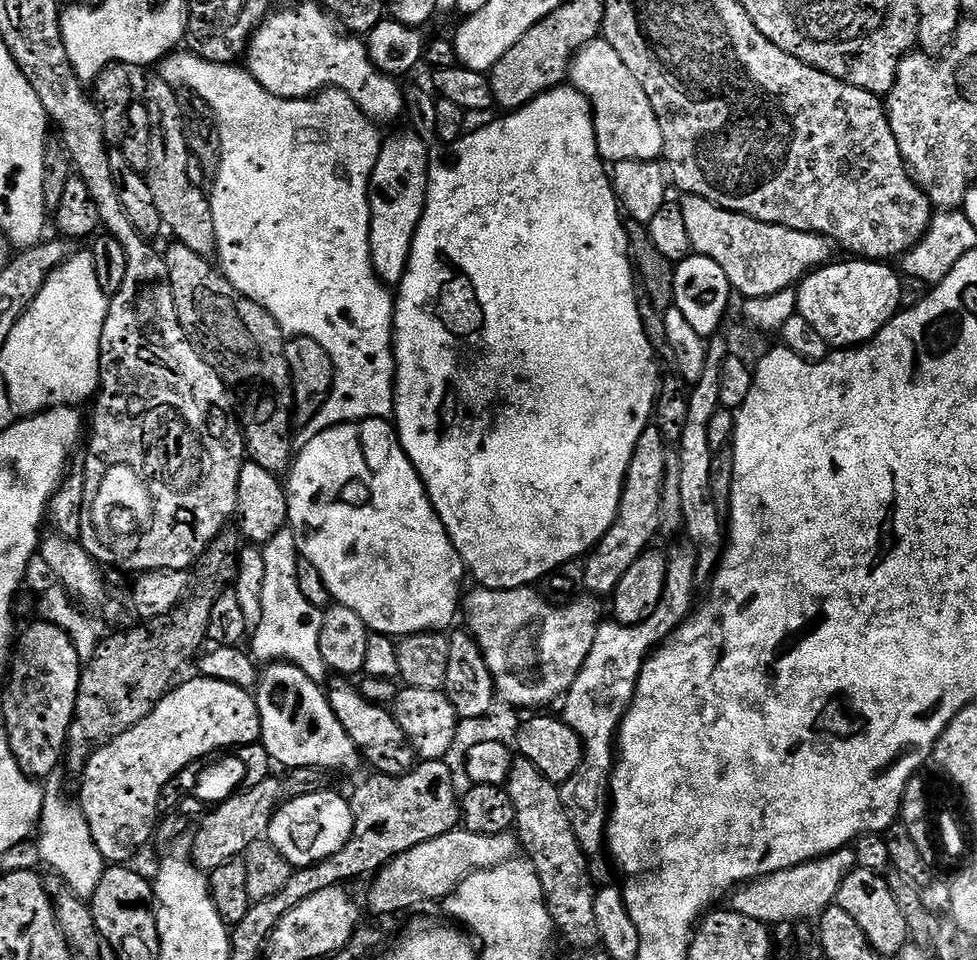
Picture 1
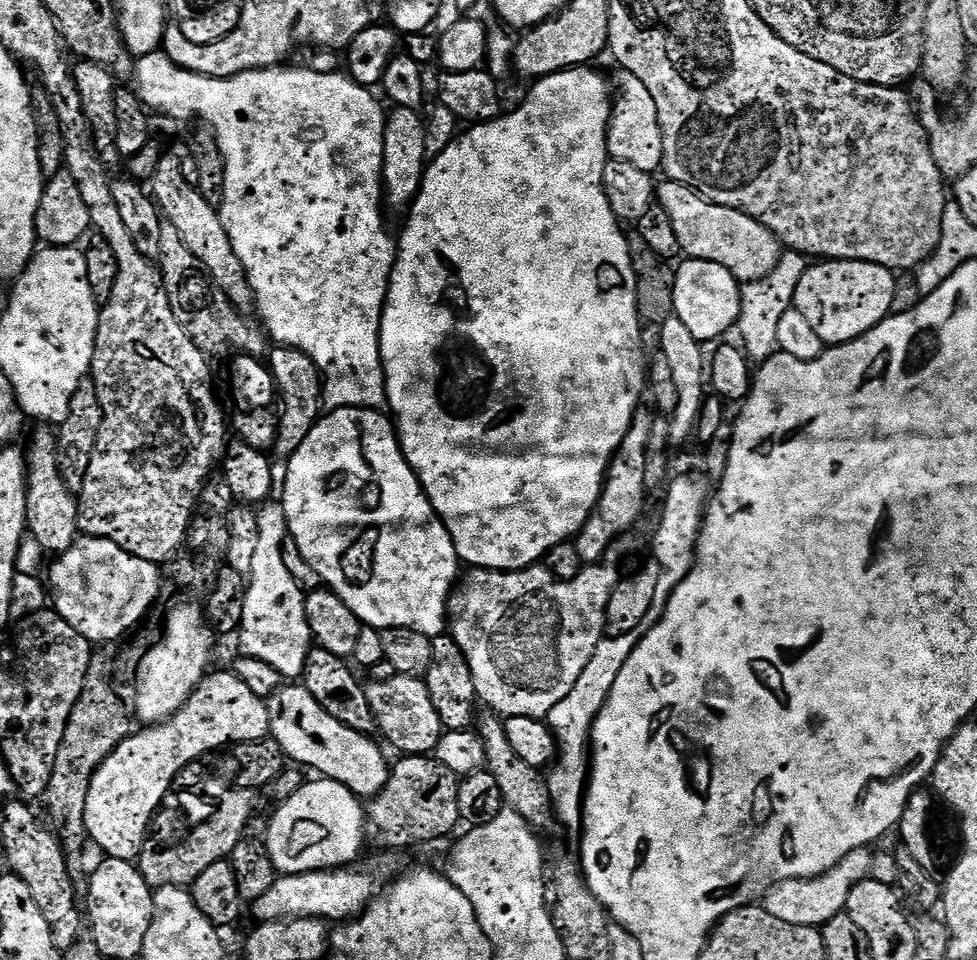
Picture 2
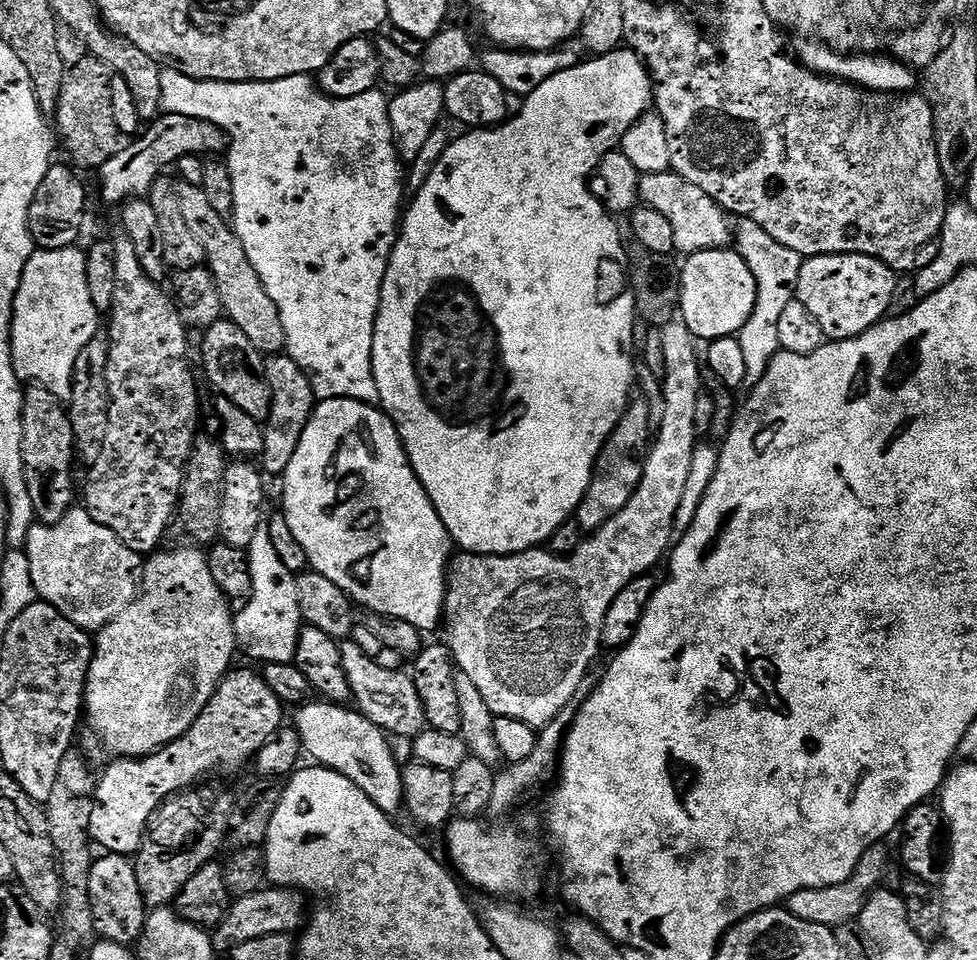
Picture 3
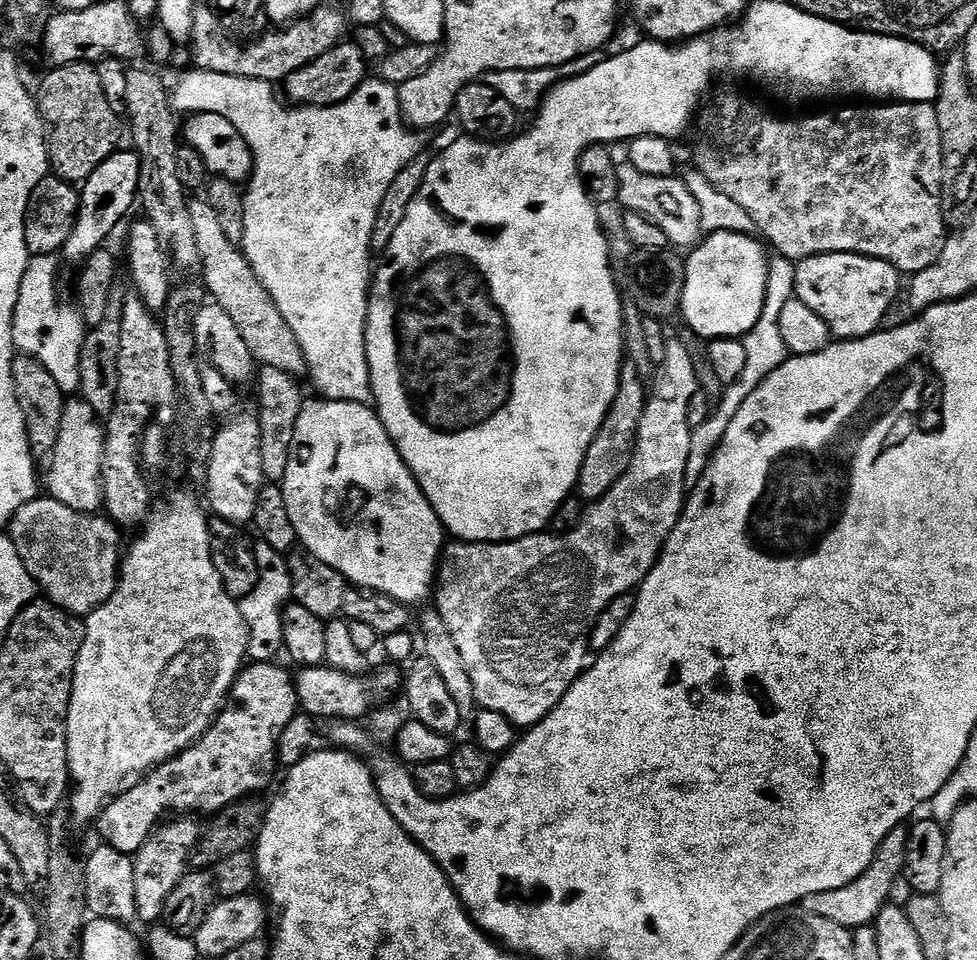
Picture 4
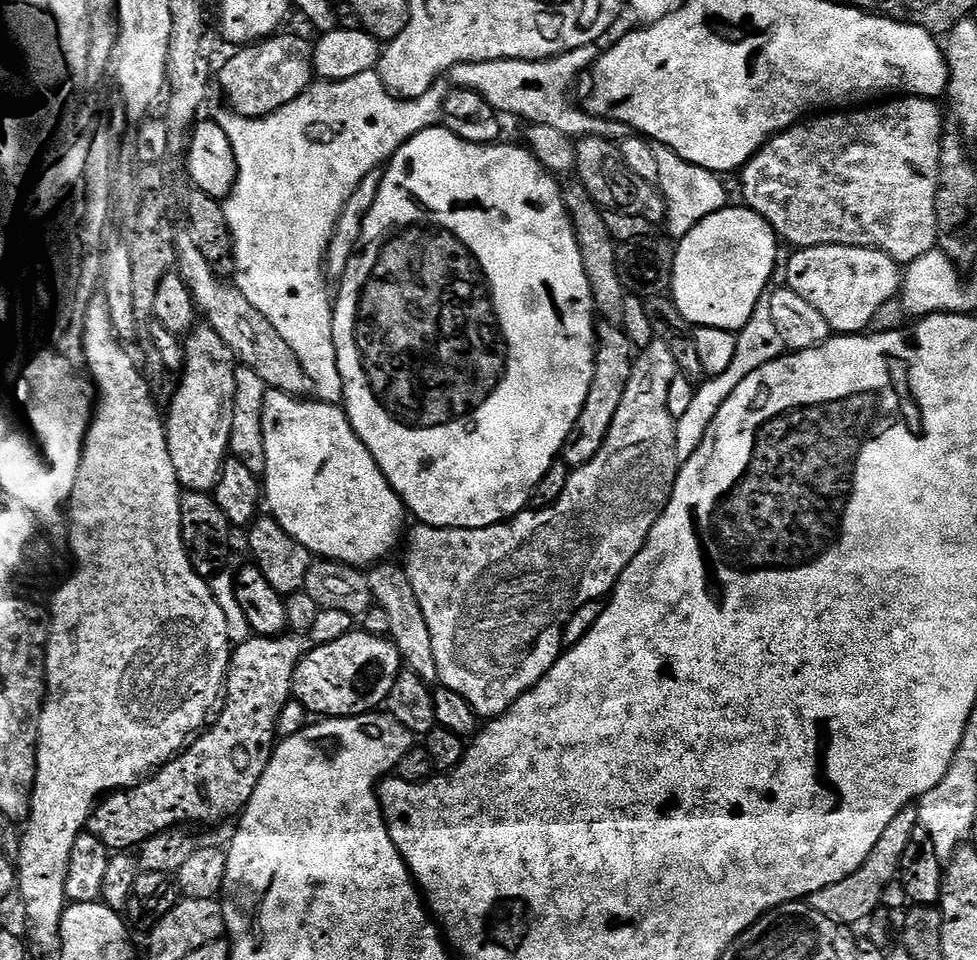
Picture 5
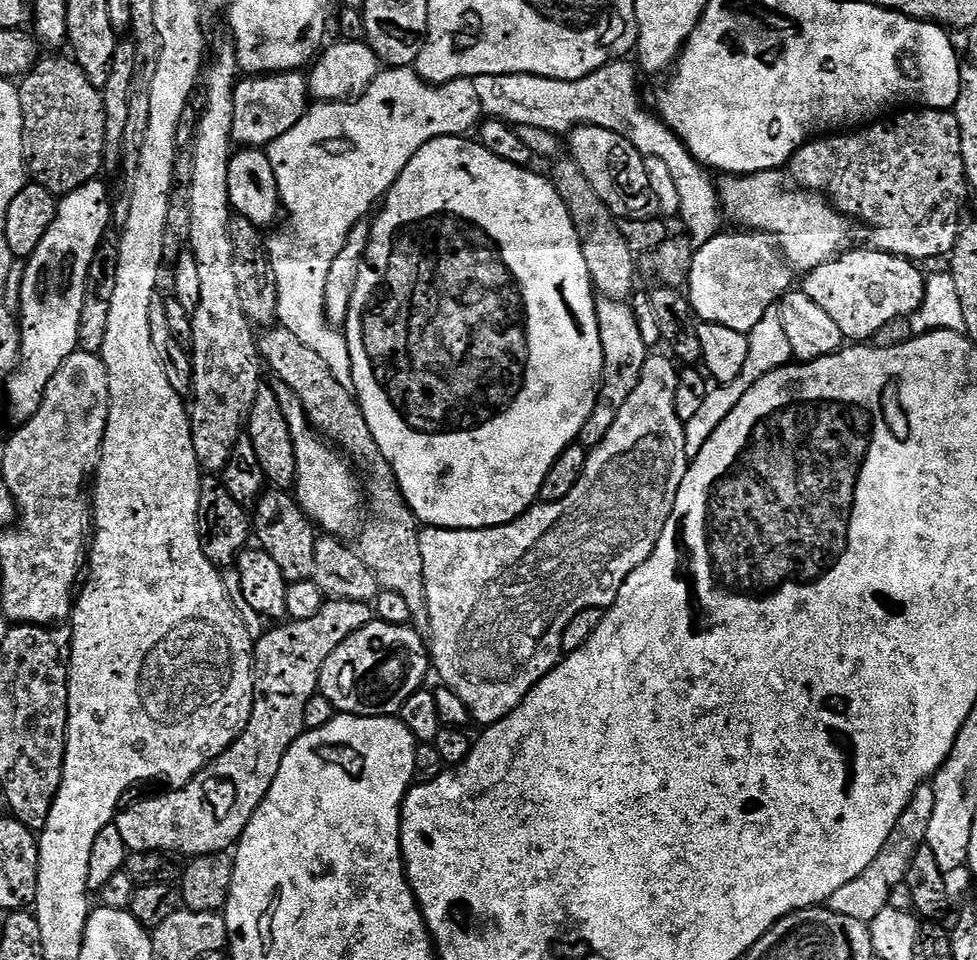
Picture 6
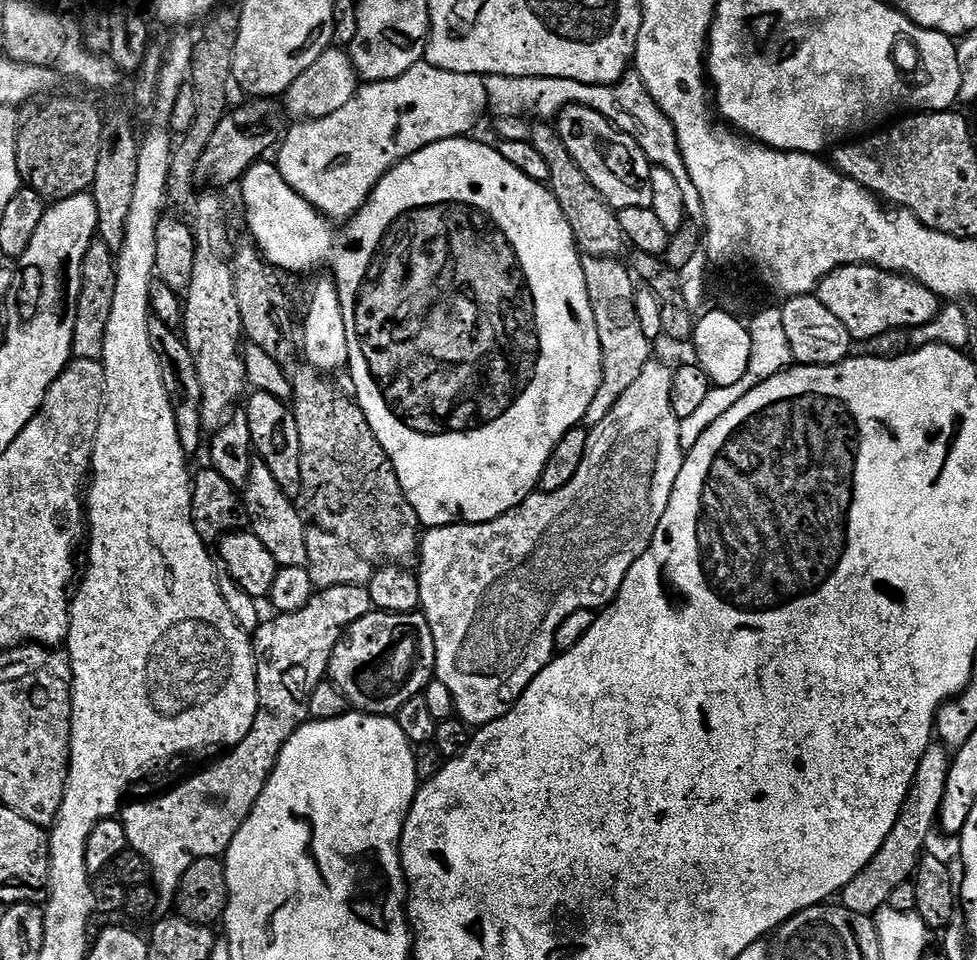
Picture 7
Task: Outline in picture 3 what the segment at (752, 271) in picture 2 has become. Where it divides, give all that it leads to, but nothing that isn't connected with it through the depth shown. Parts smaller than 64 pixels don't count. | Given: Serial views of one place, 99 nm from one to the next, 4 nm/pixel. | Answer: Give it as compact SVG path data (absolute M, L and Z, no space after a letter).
M669 170L643 173L640 177L640 204L653 208L670 222L677 253L727 249L733 243L729 213L716 204L710 194L702 194L702 190L694 186L694 182L686 182L686 178L682 178L677 172Z

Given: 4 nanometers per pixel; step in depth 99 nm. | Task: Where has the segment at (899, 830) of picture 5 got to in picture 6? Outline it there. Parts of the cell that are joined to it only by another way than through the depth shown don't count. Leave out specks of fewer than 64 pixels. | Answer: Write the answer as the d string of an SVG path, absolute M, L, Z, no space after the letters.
M931 783L921 784L920 789L914 794L914 798L910 798L906 810L902 810L894 830L888 836L886 846L882 846L878 858L874 858L874 862L870 862L870 866L866 866L866 870L862 870L862 874L858 874L858 878L850 878L850 882L846 882L846 886L834 890L834 894L826 902L827 907L846 918L858 918L858 922L869 925L888 906L888 899L894 886L907 881L908 867L914 854L918 854L918 850L925 847L926 826L930 826L930 818L933 814L934 790Z

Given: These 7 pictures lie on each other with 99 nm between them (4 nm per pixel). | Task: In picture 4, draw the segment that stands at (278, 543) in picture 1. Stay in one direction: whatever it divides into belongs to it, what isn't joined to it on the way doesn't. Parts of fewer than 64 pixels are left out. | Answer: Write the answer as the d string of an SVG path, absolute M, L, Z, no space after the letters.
M263 542L256 544L256 561L260 577L258 586L254 586L252 593L239 601L240 613L248 627L248 655L251 660L272 660L281 655L284 646L282 634L282 618L284 607L292 600L292 579L288 573L289 561L281 553L274 550L274 546Z

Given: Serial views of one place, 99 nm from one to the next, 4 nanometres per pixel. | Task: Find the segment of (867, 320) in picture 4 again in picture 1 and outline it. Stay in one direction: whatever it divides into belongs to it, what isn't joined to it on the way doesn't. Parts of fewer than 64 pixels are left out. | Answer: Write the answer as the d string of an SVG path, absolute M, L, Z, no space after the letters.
M844 258L841 264L829 262L809 272L798 285L796 307L829 346L843 350L865 344L879 334L901 311L899 282L901 273L884 262L863 258Z

